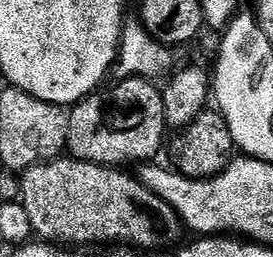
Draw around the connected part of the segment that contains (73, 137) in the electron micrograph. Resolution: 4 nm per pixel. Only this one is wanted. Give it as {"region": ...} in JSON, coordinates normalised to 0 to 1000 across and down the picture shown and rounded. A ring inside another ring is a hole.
{"region":[[[454,300],[429,331],[370,342],[282,393],[245,428],[245,607],[399,650],[513,650],[568,630],[608,564],[590,350],[568,311],[538,300]]]}

